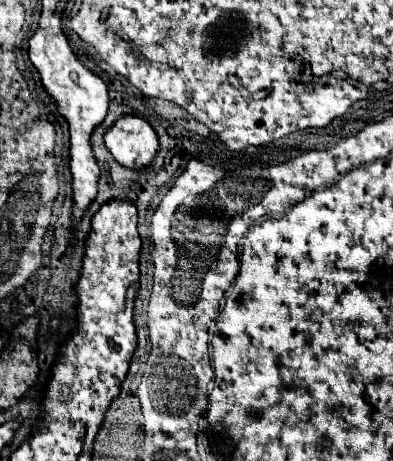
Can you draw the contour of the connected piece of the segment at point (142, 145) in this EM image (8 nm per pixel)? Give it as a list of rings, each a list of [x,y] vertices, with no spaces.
[[[137,115],[119,117],[107,129],[105,145],[121,165],[135,169],[141,165],[149,165],[159,149],[153,127]]]

